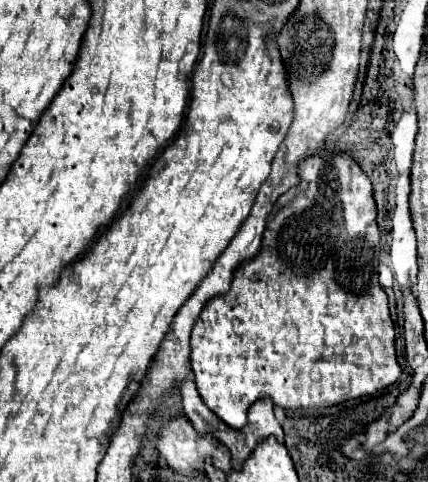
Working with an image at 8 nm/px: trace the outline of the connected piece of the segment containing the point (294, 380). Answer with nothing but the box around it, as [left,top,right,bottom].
[191,152,401,430]

